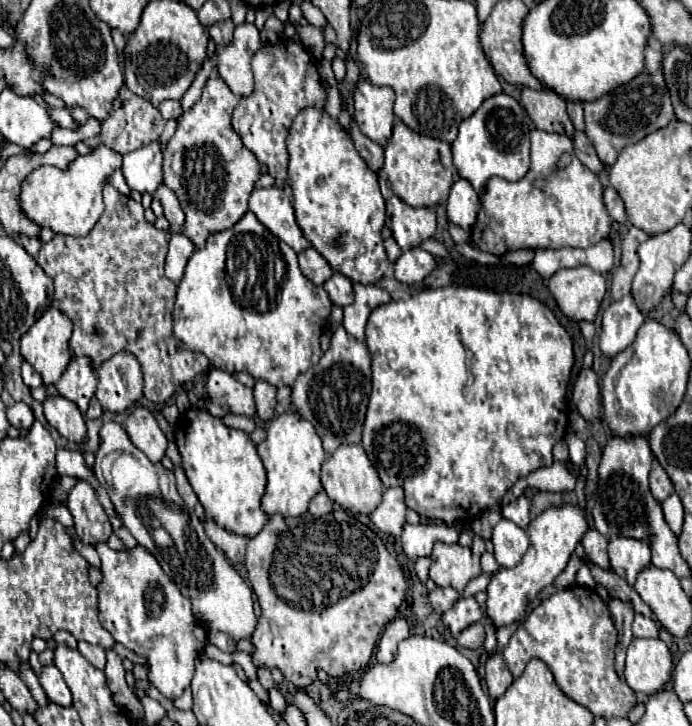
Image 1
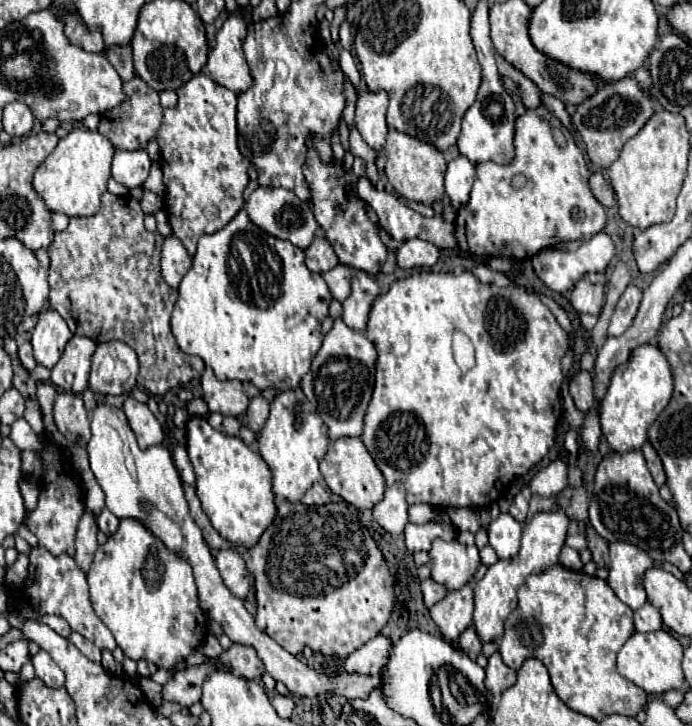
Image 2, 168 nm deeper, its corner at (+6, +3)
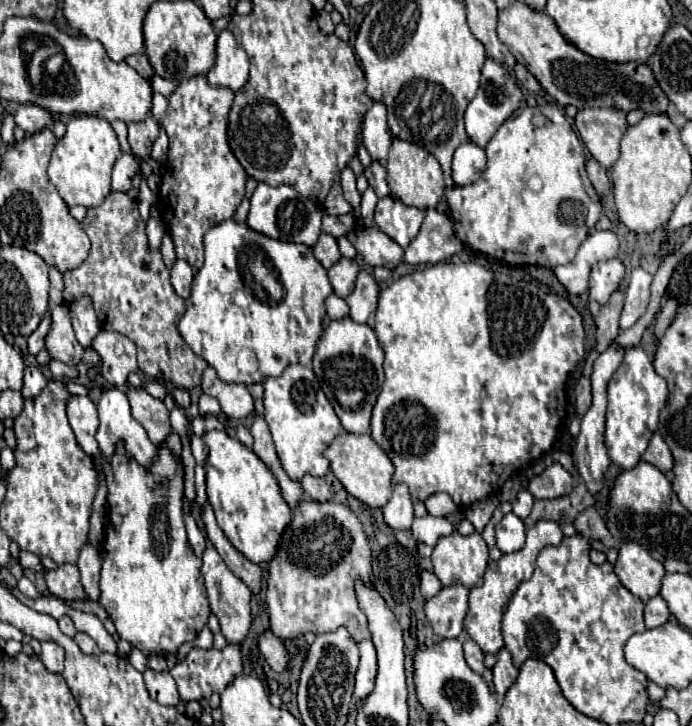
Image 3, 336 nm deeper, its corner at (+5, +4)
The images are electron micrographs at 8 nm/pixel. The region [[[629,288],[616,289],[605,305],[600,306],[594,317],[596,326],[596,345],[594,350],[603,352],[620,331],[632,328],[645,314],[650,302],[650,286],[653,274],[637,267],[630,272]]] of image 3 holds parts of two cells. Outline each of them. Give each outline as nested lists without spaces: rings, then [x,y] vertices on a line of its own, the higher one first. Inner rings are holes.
[[[637,267],[630,272],[628,280],[629,288],[625,286],[625,300],[619,318],[619,331],[626,331],[632,328],[635,323],[645,314],[650,302],[650,286],[653,281],[653,274]]]
[[[625,288],[616,289],[605,305],[600,306],[599,313],[594,317],[596,326],[596,345],[594,350],[603,352],[611,340],[616,339],[619,331],[619,318],[625,300]]]

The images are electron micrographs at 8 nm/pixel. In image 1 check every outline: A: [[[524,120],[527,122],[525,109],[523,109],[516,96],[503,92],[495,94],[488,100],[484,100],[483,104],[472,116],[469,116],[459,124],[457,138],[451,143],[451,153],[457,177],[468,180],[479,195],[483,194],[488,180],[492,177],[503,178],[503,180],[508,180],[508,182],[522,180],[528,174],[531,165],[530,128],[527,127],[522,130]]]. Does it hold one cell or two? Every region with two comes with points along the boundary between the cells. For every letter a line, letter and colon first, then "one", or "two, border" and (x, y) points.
A: one

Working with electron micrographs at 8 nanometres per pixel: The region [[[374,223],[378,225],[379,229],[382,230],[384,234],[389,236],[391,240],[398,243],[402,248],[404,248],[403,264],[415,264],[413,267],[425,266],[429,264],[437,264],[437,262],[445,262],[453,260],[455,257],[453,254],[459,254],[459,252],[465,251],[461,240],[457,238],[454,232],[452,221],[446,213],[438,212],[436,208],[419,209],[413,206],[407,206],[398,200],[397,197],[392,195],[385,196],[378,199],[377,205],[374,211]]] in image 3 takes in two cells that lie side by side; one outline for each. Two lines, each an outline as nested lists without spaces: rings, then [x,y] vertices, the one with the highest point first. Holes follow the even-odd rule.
[[[392,195],[378,199],[374,211],[374,223],[391,240],[402,248],[419,232],[426,209],[407,206]]]
[[[428,208],[419,232],[404,248],[403,264],[435,265],[453,260],[455,257],[451,256],[461,250],[466,248],[457,238],[450,217],[436,208]]]

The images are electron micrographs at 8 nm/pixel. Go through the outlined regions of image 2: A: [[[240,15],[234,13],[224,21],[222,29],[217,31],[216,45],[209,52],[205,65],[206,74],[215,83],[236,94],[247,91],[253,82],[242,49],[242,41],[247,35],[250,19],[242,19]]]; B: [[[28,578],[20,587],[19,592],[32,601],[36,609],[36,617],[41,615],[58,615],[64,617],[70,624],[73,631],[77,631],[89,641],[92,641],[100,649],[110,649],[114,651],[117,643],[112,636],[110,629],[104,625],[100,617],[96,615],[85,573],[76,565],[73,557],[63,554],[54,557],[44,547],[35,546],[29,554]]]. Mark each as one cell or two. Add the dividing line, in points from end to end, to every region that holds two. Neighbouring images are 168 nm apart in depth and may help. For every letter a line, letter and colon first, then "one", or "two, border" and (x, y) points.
A: one
B: one

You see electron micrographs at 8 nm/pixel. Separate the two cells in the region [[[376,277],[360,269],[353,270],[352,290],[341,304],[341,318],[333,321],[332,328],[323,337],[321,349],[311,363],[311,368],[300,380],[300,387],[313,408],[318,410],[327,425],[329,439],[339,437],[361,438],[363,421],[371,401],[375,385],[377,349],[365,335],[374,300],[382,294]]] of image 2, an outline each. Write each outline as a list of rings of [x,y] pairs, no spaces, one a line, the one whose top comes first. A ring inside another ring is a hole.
[[[360,269],[353,270],[352,290],[341,304],[343,307],[341,318],[350,329],[365,332],[374,300],[383,291],[383,288],[378,287],[376,280],[378,280],[376,277]]]
[[[342,318],[333,321],[332,328],[323,337],[322,347],[299,386],[327,425],[329,439],[361,438],[364,417],[374,392],[378,352],[365,332],[350,329]]]

